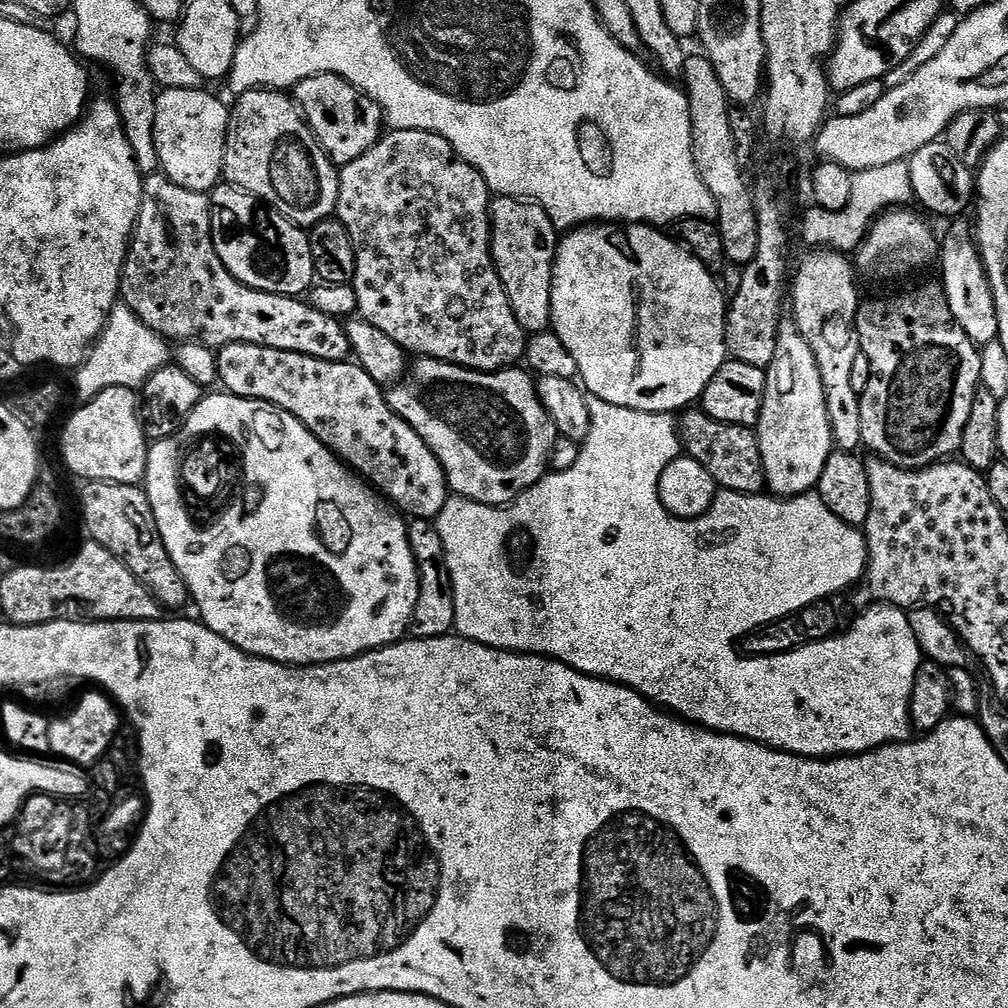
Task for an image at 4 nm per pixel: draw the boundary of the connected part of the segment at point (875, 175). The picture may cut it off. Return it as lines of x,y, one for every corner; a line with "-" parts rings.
901,162
890,166
865,168
853,175
854,190
850,194
850,206
846,210
822,210
815,206
809,207
804,216
804,240
812,250
820,250
827,246
829,249
845,254
852,254
859,249
868,229
874,221
883,216
885,212
897,206
908,206
914,200
912,190
912,175
907,163

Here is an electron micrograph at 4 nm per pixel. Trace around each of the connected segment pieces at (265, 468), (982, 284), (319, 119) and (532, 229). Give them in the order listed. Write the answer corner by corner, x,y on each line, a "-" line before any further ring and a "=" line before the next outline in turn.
217,390
213,396
205,395
199,402
198,406
194,406
194,414
190,414
188,423
192,432
204,432
206,430
214,430
215,432
229,432
229,434
246,434
248,439
248,508
232,508
232,512
228,512
228,516
224,520
224,524
219,524
217,528
212,528
212,532
194,532
192,524
188,524
188,516
184,516
184,508
180,508
180,500
176,496
176,450
171,439
157,440
149,447
148,461
146,462
146,474
142,481
144,493
148,495
150,502
150,510
154,510
154,522
158,534
162,538
162,542
166,546
166,550
170,554
170,558
174,562
176,569
180,571
180,576
186,582
188,587
188,595
191,603
196,603
196,608
200,611
199,619
214,634
218,634
222,638
226,638
226,642
230,642
238,650
242,650
248,656
258,656
262,660
273,660
276,664
286,664
289,666
311,666
314,664
332,664
336,660
353,660
355,656
362,656
366,652
374,652
378,648
387,648
389,644
397,643
405,639
406,633
412,627
412,615
414,614
414,606
418,604
418,590
420,589
420,579
418,578
418,570
414,562
414,554
410,550
410,542
408,541
408,524
405,517
381,493
373,490
353,469
349,468
339,456
329,450
310,430
306,430
306,426
302,426
302,422
298,422
298,418
294,418
294,414
290,414
286,410
276,408
273,404
267,404
261,400
247,400
241,396
233,396
223,390
=
964,218
957,219
953,223
956,225
949,230
948,237
945,240
943,237
942,247
938,252
939,279
944,285
946,300
950,302
950,312
954,314
958,326
966,330
966,338
970,338
977,346
983,346
999,337
998,306
994,300
988,271
984,268
981,245
974,235
974,228
966,221
=
318,74
314,78
306,78
294,89
294,99
304,114
312,132
316,135
316,141
324,147
326,154
337,166
343,166
354,162
354,158
362,158
366,150
370,150
385,135
386,121
384,111
377,100
371,100
365,92
360,92
350,82
343,80
341,76
334,74
=
496,196
492,202
492,260
498,270
498,278
502,278
502,286
510,298
510,306
514,310
514,318
518,318
518,326
526,334
549,331
552,322
552,271
556,265
558,233
554,222
536,204
529,200
519,200
509,196

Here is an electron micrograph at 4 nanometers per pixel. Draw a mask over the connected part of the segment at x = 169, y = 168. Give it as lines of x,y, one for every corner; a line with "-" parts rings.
204,88
163,89
156,97
154,146
158,150
160,172
173,184
191,192
211,193
224,174
224,147
228,137
229,105
211,96

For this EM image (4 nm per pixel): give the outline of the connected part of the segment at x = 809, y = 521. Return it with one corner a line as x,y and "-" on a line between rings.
593,395
588,396
588,410
590,412
590,432
586,434
586,438
580,444
578,462
574,462
574,466
570,466
570,470
562,470
561,472
552,472
545,475
544,479
538,481
534,487
528,488
518,499
513,500
507,506
479,504
473,500
452,498
449,499
447,506
441,510
438,519
435,521
435,525
436,529
440,532
442,546
446,550
446,566
450,570
450,578
452,579
454,618
456,619
455,631
466,640
473,640
479,644
488,644
492,648
501,648
503,652
522,652
529,656
550,656
553,660
562,662
566,667
578,670
587,676
598,676
602,680
613,680
615,684
625,684
626,687
640,692
648,700
652,701
653,704
667,710
669,713
679,716
681,720
686,720
689,724
708,728
711,732
722,732
725,736
740,736
744,740
753,740
759,744
764,744
767,748
778,748
781,752
792,752
795,756
811,756
813,758
850,756
861,752
869,752
871,748
881,748
884,744
894,744
909,739
910,717
908,715
908,703
912,697
912,687
916,681
916,672
922,663
922,653
918,646
918,638
914,638
914,630
910,630
908,612
905,609
894,606
893,608
880,608
880,612
868,612
868,616
864,616
864,620
860,620
860,624
856,624
856,632
852,632
852,636
844,636
844,640
832,640
832,644
820,644
820,648
804,648
804,652
796,652
796,656
776,656
776,660
736,660
736,656
732,656
732,647
728,648
728,643
734,646
732,636
737,636
737,633
746,632
746,630
752,629
754,626
759,626
762,622
769,622
770,619
779,615
780,612
788,612
788,608
800,608
800,604
805,605
806,602
822,599
829,594
843,593
843,588
844,590
851,589
853,579
858,574
865,572
868,566
868,547
864,541
863,531
859,527
842,522
842,518
835,516
830,510
830,506
826,506
826,502
822,502
822,498
815,491
803,492
800,496
777,498
771,494
747,496
741,492
720,490
717,491
711,506
706,510
706,514
702,514
693,520
683,520
677,516
670,516
667,510
660,506
658,482
660,481
662,470
666,470
666,466
670,462
674,462
676,457
681,455
682,452
680,435
676,433
675,427
669,426
667,428
660,421
663,420
661,413
630,410
626,406
614,406
610,402
602,402

